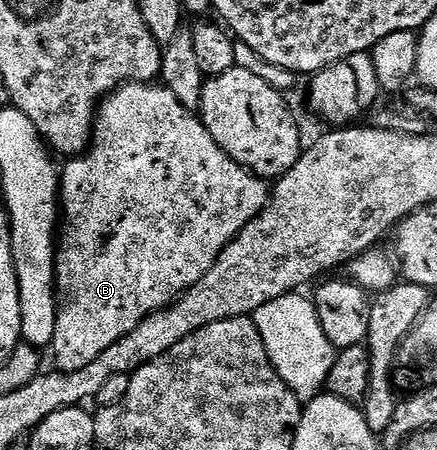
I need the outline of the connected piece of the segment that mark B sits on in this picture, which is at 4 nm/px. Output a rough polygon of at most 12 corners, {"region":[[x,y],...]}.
{"region":[[155,81],[61,171],[58,370],[97,361],[267,207]]}

